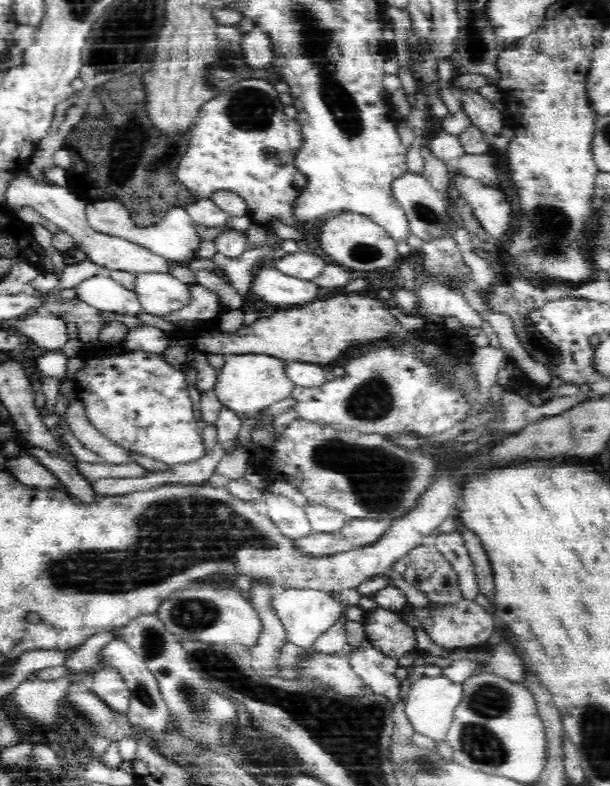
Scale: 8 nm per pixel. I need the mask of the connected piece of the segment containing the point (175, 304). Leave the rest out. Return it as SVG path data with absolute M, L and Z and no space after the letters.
M164 272L135 273L137 300L142 309L156 317L184 308L190 302L188 285Z

